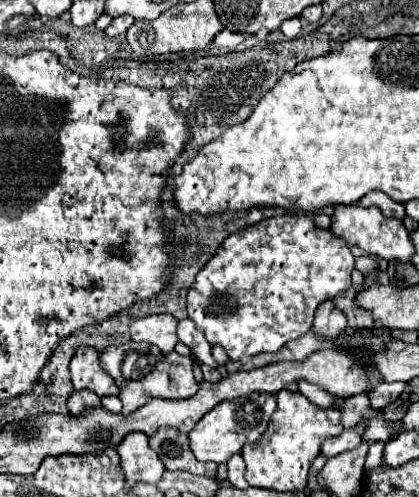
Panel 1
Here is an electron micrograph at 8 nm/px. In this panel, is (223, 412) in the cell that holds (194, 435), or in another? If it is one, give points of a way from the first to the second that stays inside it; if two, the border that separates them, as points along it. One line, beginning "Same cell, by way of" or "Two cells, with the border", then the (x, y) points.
Same cell, by way of (199, 435)

